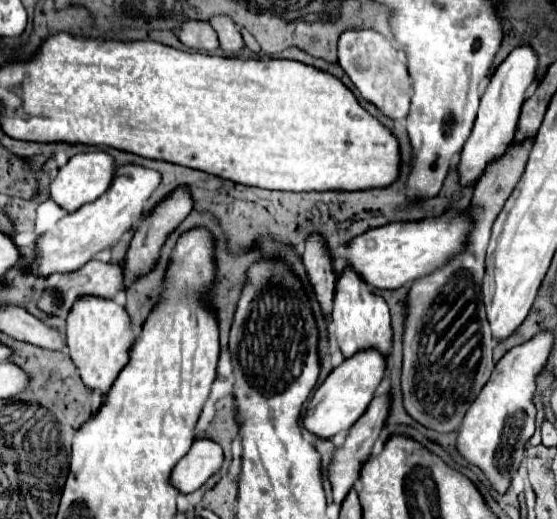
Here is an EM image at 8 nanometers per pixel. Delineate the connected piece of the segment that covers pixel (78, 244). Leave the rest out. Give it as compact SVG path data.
M133 164L117 168L113 184L103 196L99 196L99 200L85 204L73 214L65 214L53 230L41 234L41 240L37 242L37 248L35 248L37 270L29 268L31 274L45 278L51 274L77 270L83 264L87 264L95 254L99 254L103 248L119 242L121 236L129 232L133 222L141 216L143 204L159 186L159 182L161 182L161 176L155 170L147 170L143 166L133 166Z

